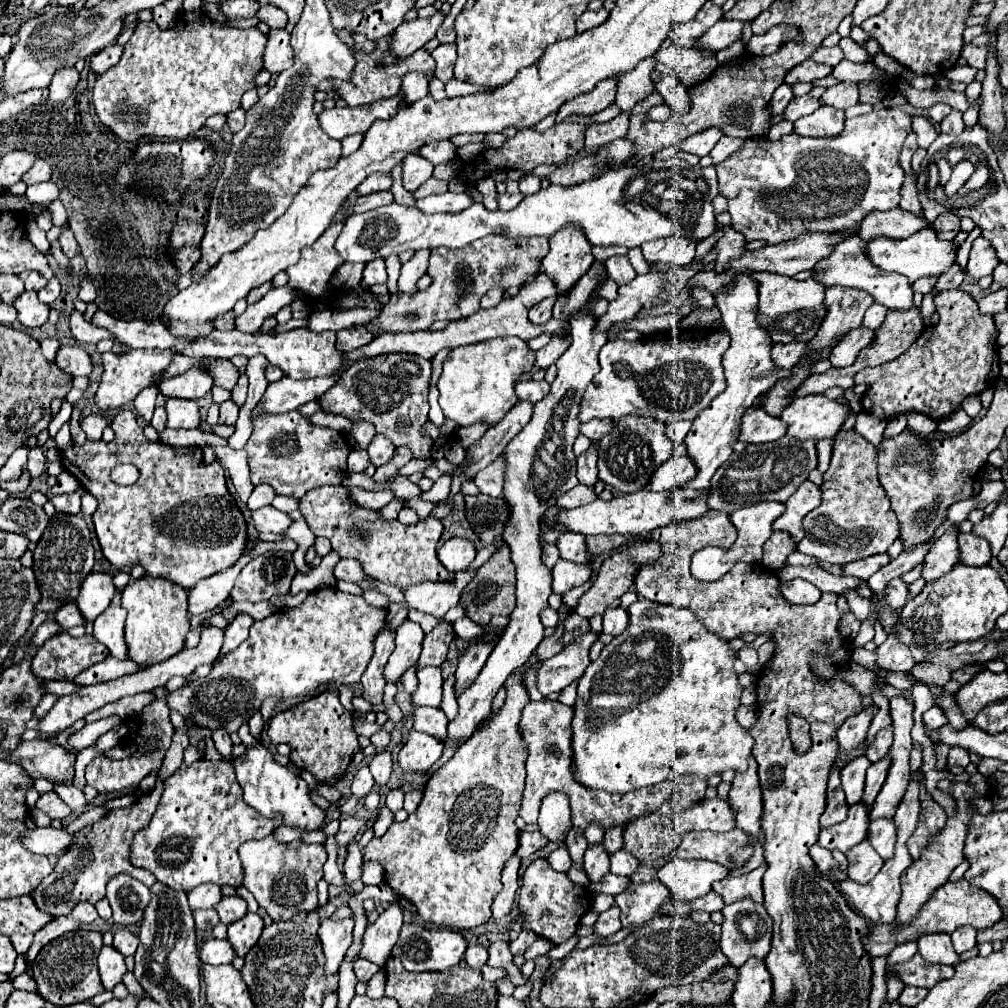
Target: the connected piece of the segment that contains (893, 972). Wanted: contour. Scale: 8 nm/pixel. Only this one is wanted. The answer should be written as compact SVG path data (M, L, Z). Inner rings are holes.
M915 954L911 960L895 966L887 966L887 976L895 976L903 980L905 986L921 986L931 990L937 982L947 980L955 974L955 966L945 964L927 964L919 954Z

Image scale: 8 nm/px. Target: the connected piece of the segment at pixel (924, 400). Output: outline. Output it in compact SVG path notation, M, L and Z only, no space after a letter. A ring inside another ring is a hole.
M943 290L935 296L937 312L941 314L941 322L935 326L927 326L923 334L911 344L911 348L901 354L897 360L885 362L875 368L863 368L855 376L855 384L867 382L869 390L863 394L863 410L881 418L895 418L907 410L915 410L919 414L927 414L935 420L941 420L961 408L963 398L971 394L981 394L991 388L999 378L999 356L993 348L993 340L997 336L995 324L991 316L979 312L977 302L963 290Z

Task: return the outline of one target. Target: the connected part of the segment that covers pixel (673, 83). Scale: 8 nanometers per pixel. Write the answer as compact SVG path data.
M657 62L655 70L661 74L661 80L655 82L655 90L665 98L665 102L675 110L675 112L687 112L689 110L689 96L687 96L687 88L683 84L679 84L673 76L669 76L665 64Z

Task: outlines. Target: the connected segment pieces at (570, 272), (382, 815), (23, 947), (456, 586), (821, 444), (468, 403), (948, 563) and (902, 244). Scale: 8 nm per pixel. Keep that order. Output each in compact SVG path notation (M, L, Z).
M565 224L549 238L549 244L551 250L543 258L541 270L557 280L559 294L567 294L595 262L591 244L577 224Z
M383 808L383 810L379 812L379 818L377 818L375 826L373 826L373 834L375 834L375 836L383 836L383 832L391 826L391 822L393 822L393 814L391 814L387 808Z
M13 934L9 938L11 938L11 944L13 944L17 954L25 954L29 950L29 944L33 942L33 936L29 936L29 934L27 936L25 934Z
M459 570L453 580L447 582L421 582L403 590L411 608L417 608L431 616L445 616L449 608L459 604L463 588L475 578L477 570Z
M819 440L817 442L817 454L819 454L819 470L825 472L829 468L829 458L831 458L831 448L833 446L833 440Z
M515 336L493 338L469 346L459 346L449 350L443 362L441 382L439 382L439 404L443 414L457 422L459 426L471 426L475 422L487 420L489 424L501 422L505 412L517 404L515 382L523 372L529 372L535 364L535 352L529 344Z
M949 528L931 546L931 550L925 556L925 566L923 566L923 578L925 580L935 580L941 574L951 572L951 568L961 562L957 536L959 536L959 530L957 528Z
M925 228L923 232L917 232L905 240L893 240L893 238L873 238L865 242L865 254L869 260L887 272L899 272L907 276L911 282L925 278L925 276L941 276L957 258L957 246L955 242L943 242L935 236L933 228Z

